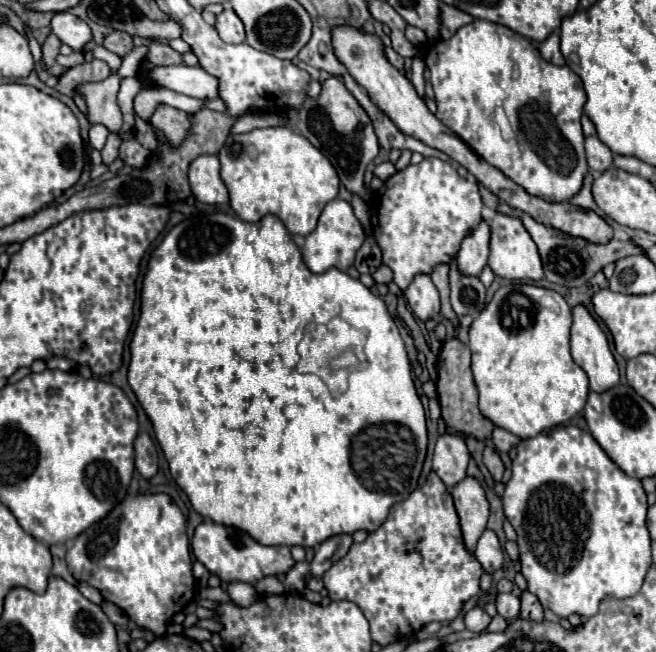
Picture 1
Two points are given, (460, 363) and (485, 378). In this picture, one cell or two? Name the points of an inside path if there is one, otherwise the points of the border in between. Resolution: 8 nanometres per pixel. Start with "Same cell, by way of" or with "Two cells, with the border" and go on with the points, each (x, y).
Two cells, with the border (467, 344), (471, 351), (471, 370), (473, 371), (473, 378), (479, 393), (480, 411), (495, 426)

